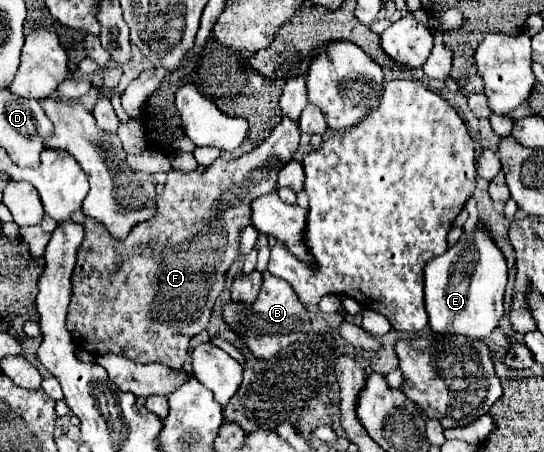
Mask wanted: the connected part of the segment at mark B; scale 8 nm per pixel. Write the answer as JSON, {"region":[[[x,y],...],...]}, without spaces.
{"region":[[[264,272],[262,290],[254,304],[230,302],[226,304],[222,314],[224,320],[232,326],[232,330],[242,336],[242,340],[248,344],[248,348],[254,352],[256,358],[276,356],[282,348],[292,344],[300,334],[306,334],[310,330],[308,310],[302,306],[292,286],[286,284],[282,278],[272,276],[270,272]]]}

